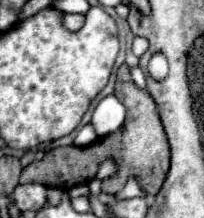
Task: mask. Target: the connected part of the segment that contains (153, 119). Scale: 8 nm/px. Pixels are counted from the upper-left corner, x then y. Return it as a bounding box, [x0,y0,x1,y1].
[20,65,170,197]

